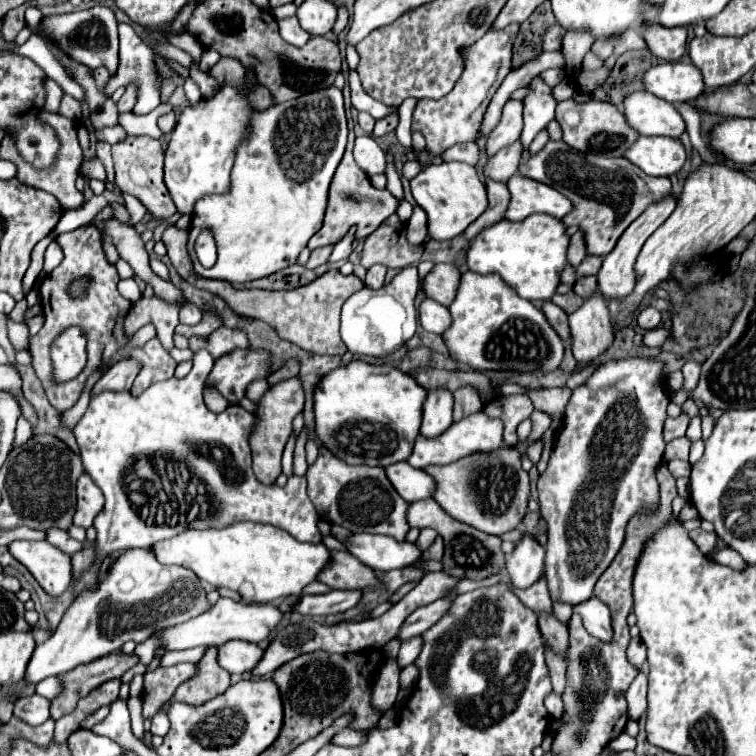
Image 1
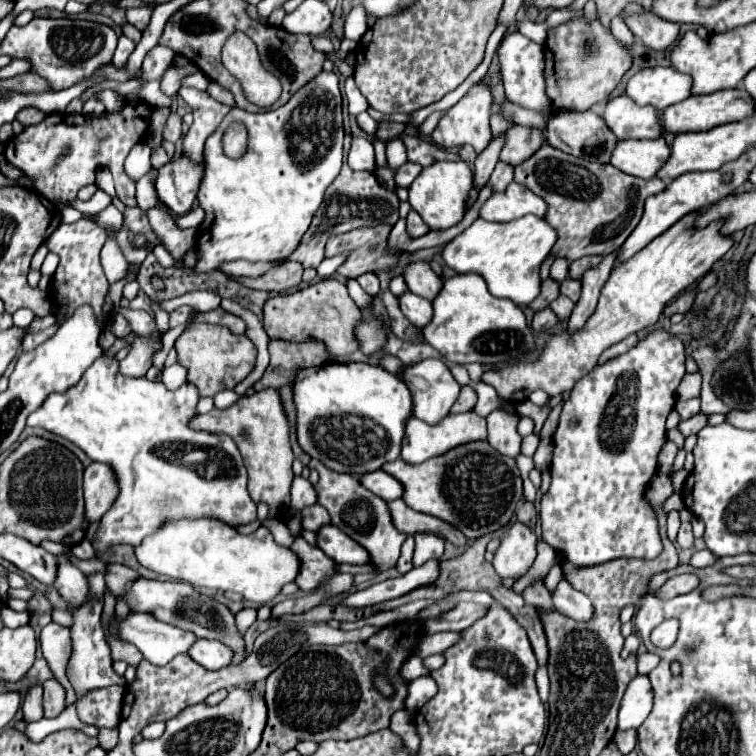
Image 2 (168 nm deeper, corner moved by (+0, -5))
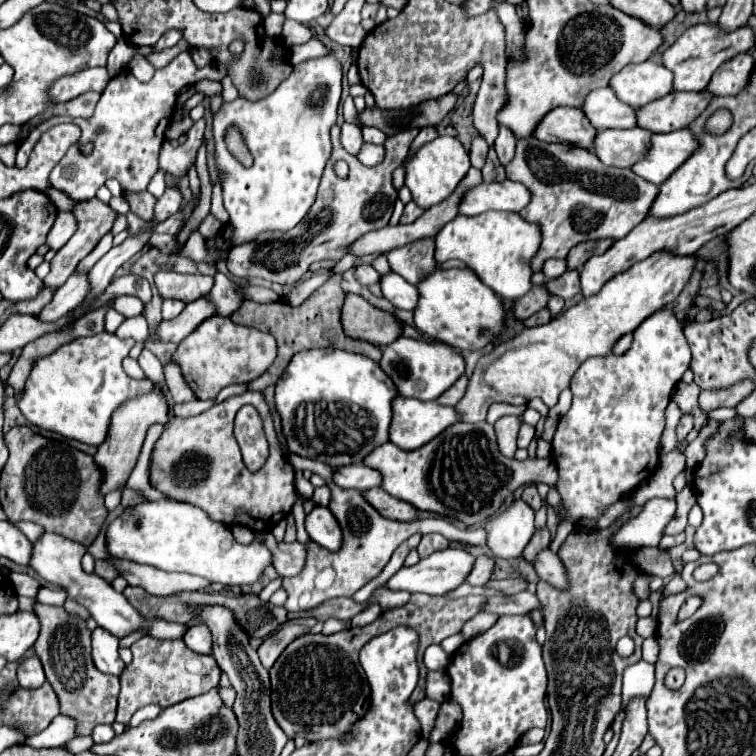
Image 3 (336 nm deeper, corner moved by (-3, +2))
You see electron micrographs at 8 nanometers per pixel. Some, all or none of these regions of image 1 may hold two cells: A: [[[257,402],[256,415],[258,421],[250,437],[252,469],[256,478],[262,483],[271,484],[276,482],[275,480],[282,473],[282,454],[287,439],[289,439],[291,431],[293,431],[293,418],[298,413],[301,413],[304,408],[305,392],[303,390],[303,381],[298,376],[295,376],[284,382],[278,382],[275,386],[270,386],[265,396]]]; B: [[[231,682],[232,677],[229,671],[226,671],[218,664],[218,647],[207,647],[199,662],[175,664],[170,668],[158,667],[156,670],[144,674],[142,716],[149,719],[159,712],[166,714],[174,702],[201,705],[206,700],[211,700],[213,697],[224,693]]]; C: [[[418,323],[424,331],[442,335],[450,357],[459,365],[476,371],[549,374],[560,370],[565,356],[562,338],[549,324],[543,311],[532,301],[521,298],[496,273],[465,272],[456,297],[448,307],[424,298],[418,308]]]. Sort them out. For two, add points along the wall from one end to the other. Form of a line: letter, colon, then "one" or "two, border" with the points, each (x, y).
A: one
B: two, border (196, 663), (192, 675), (174, 690), (171, 697), (159, 711)
C: two, border (448, 307), (451, 322), (443, 335)

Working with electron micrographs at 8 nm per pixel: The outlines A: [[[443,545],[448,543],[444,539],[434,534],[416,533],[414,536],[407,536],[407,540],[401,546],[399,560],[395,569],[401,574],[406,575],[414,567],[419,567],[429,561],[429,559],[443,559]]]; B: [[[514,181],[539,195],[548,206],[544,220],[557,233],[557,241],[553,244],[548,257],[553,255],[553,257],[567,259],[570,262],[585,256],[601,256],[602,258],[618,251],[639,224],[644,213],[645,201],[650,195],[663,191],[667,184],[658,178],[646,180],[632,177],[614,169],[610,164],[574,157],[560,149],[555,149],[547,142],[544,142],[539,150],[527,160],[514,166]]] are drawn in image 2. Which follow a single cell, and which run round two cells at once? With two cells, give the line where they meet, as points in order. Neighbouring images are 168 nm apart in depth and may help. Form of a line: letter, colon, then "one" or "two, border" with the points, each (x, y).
A: two, border (414, 536), (412, 555), (414, 566)
B: one

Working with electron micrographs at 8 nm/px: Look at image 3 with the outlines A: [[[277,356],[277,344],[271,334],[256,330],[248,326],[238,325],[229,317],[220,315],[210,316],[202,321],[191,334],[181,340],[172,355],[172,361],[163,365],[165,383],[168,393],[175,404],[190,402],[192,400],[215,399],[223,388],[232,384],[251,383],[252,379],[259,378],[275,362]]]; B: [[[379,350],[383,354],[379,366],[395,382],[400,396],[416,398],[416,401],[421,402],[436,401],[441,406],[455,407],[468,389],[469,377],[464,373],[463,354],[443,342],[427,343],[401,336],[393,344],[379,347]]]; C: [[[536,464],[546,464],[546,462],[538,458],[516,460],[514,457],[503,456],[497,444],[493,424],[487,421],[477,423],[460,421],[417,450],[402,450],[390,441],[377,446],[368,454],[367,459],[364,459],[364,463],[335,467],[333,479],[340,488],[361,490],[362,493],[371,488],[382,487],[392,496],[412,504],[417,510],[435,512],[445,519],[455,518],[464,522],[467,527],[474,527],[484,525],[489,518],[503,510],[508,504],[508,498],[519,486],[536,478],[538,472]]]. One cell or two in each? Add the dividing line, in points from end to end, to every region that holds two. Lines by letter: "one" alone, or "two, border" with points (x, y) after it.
A: two, border (172, 361), (179, 364), (187, 385), (196, 397)
B: two, border (464, 373), (449, 388), (434, 400)
C: two, border (364, 463), (372, 467), (381, 476), (381, 486)

